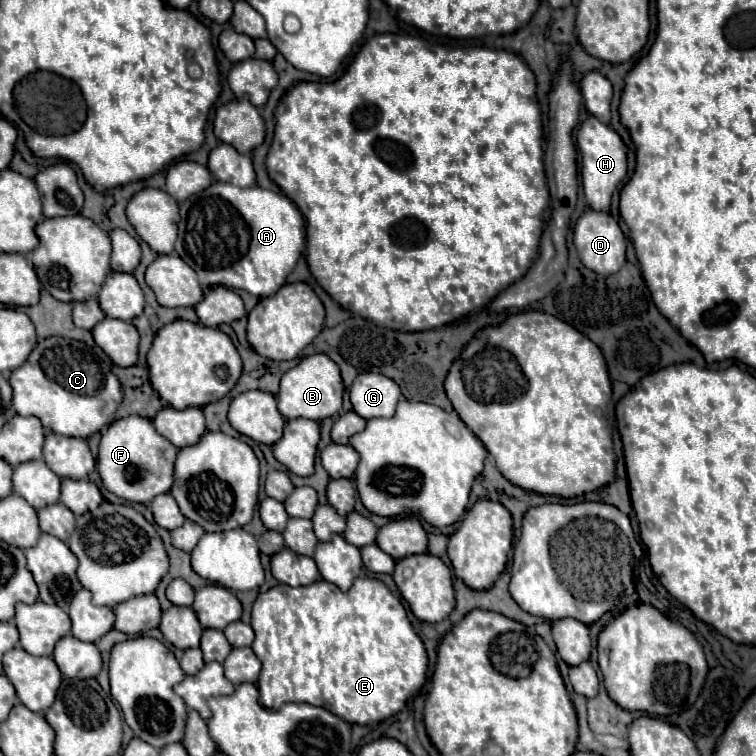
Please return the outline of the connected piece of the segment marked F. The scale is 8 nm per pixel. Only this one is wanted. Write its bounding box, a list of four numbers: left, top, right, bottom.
[98,416,178,504]

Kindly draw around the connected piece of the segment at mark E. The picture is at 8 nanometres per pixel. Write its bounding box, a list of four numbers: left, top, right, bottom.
[252,578,428,726]

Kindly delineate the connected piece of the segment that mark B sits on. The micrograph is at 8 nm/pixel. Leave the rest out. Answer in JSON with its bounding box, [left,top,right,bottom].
[276,354,344,422]

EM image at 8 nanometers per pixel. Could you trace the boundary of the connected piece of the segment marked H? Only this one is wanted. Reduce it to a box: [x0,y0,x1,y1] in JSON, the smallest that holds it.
[576,116,628,210]

